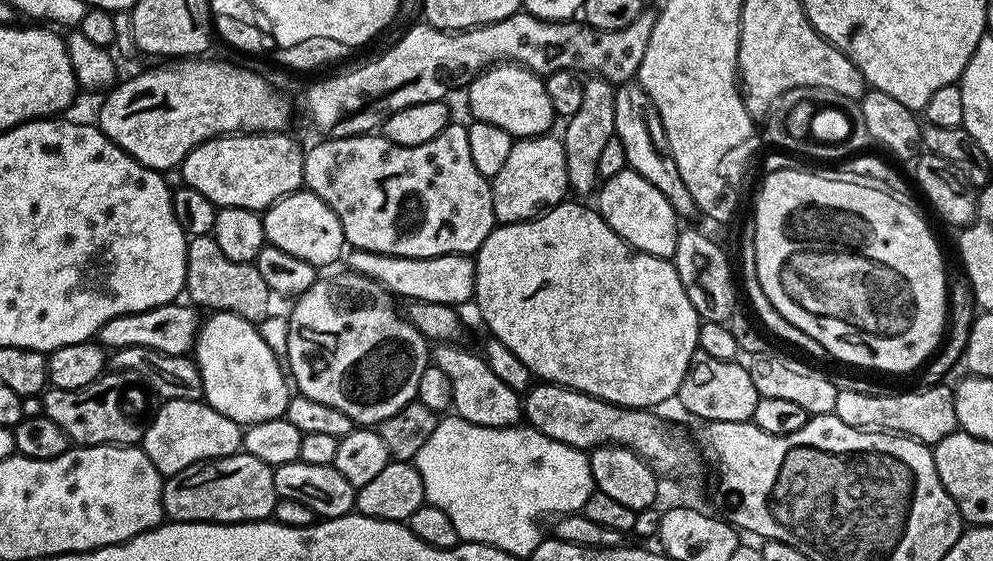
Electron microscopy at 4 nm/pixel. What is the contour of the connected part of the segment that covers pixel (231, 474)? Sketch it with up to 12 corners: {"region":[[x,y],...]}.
{"region":[[243,450],[167,477],[165,517],[253,524],[275,513],[273,465]]}

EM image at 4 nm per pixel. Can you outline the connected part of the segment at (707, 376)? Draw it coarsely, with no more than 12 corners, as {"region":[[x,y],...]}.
{"region":[[697,350],[679,400],[700,422],[748,422],[758,406],[736,360]]}

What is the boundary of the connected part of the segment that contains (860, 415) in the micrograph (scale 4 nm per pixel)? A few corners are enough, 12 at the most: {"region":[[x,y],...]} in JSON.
{"region":[[947,383],[913,392],[840,388],[834,414],[934,446],[957,431]]}

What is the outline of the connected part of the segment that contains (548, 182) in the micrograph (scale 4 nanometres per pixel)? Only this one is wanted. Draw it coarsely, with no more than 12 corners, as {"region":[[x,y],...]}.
{"region":[[559,135],[513,143],[491,177],[500,224],[565,203]]}

